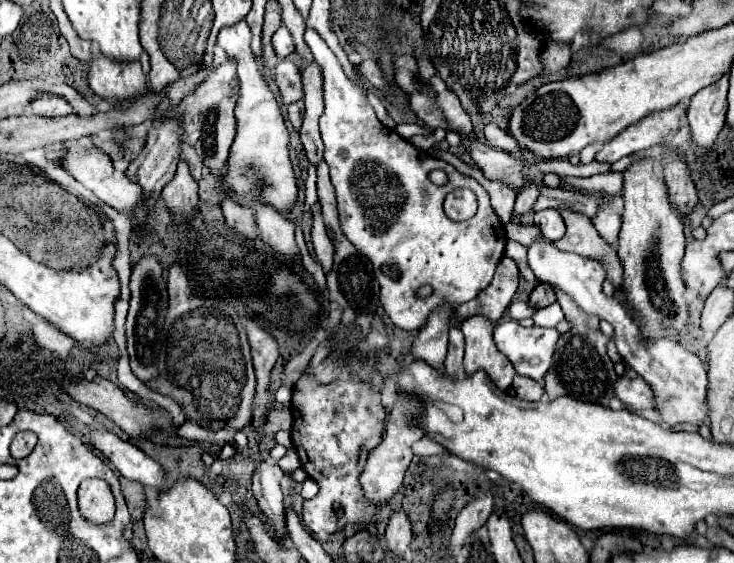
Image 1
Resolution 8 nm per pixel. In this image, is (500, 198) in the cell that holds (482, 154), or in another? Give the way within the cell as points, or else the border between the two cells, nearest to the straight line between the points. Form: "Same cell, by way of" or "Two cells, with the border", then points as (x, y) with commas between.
Two cells, with the border (485, 177), (488, 177), (492, 180), (504, 180), (504, 182), (513, 184), (514, 186), (522, 187)

